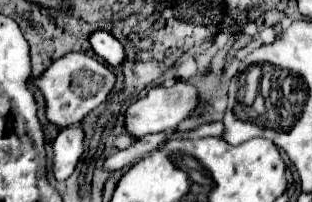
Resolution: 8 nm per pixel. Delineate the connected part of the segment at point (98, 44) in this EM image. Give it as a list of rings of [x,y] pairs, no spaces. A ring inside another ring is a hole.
[[[97,30],[91,34],[89,42],[91,42],[95,54],[101,56],[111,66],[119,66],[125,62],[125,46],[111,32]]]

